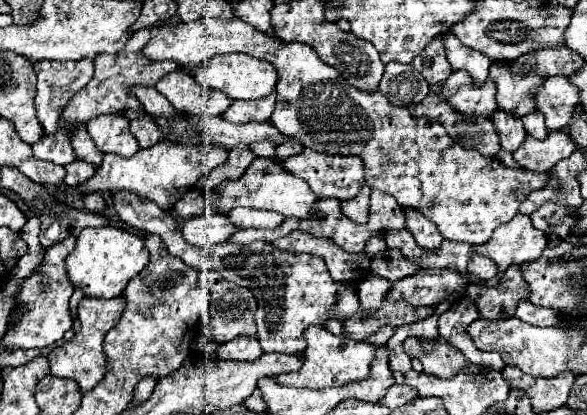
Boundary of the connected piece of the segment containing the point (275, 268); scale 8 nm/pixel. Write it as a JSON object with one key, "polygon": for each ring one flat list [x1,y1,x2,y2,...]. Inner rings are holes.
{"polygon":[[115,192,115,210,119,218,129,224,133,230,145,234,157,234,163,240,163,246,169,254,181,258,191,268,197,270,217,270,229,282,243,282,243,286,251,288,257,298,255,323,256,339,263,352,283,352,283,354,301,354,305,350,303,330,311,324,325,324,329,320,327,310,333,308,335,296,339,292,339,282,335,282,325,262,319,256,309,254,289,254,273,248,269,242,251,242,251,244,217,244,211,248,191,246,181,238,181,232,175,224,175,218,169,216,167,210,157,208,149,200,139,200,129,192]]}

